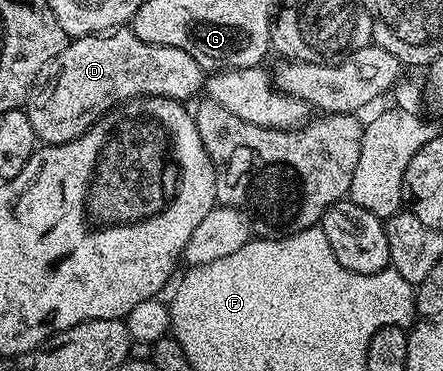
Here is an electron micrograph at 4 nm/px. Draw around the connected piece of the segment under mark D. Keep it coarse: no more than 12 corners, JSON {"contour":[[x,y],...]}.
{"contour":[[130,29],[80,35],[37,73],[40,144],[128,99],[194,100],[203,68]]}

